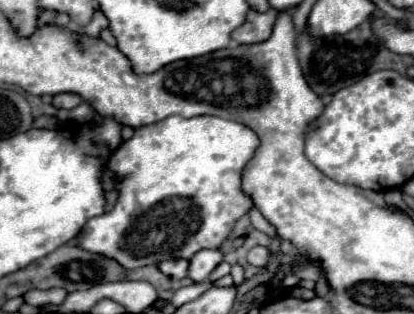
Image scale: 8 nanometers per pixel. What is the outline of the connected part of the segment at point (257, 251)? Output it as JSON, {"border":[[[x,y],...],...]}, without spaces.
{"border":[[[253,247],[249,253],[247,253],[247,261],[255,267],[265,267],[269,263],[269,249],[267,247]]]}

